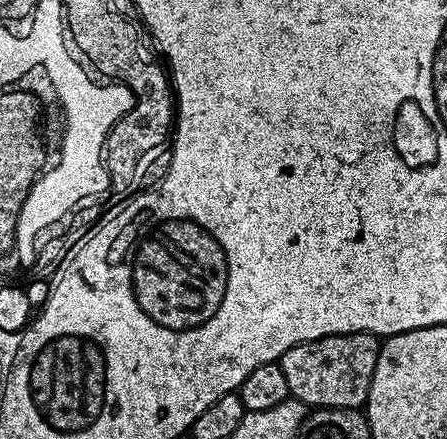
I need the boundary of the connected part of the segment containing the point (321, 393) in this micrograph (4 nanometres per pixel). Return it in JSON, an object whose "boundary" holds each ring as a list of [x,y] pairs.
{"boundary":[[[369,331],[330,335],[293,345],[293,349],[289,349],[278,361],[281,373],[285,373],[285,381],[289,384],[290,398],[298,399],[311,409],[362,408],[369,397],[369,385],[373,381],[373,369],[377,369],[380,346],[380,336]]]}

